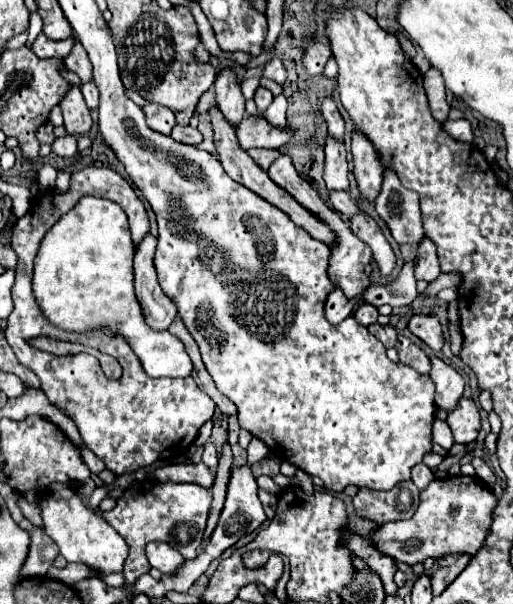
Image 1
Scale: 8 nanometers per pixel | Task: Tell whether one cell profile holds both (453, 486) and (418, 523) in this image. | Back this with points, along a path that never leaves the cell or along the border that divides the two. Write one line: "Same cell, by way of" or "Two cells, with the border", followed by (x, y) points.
Same cell, by way of (438, 509)

